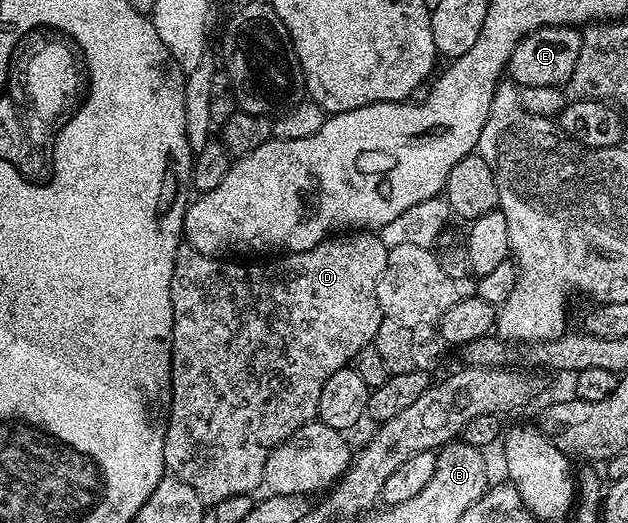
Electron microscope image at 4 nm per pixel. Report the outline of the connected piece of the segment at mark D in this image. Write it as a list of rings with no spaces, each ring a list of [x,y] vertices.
[[[370,230],[358,233],[339,233],[334,237],[322,239],[308,251],[292,251],[280,254],[272,263],[251,263],[246,267],[243,261],[228,261],[223,257],[197,253],[197,249],[181,245],[173,261],[173,281],[171,300],[173,301],[173,333],[171,334],[171,410],[167,420],[167,436],[163,450],[166,470],[174,478],[185,481],[193,493],[204,504],[214,505],[225,501],[225,497],[251,495],[260,490],[263,470],[269,453],[278,443],[288,439],[298,427],[312,422],[319,410],[321,389],[327,378],[354,360],[362,347],[372,346],[375,342],[377,325],[385,317],[377,301],[377,277],[385,269],[389,248]]]

